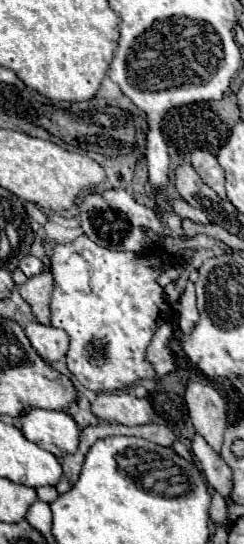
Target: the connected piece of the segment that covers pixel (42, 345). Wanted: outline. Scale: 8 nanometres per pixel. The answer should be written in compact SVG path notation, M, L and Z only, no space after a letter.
M32 321L24 327L24 331L26 331L26 337L30 339L32 347L36 349L36 353L46 363L60 361L66 355L68 337L66 337L66 333L62 333L62 329L54 329L50 325L40 325L40 323Z

